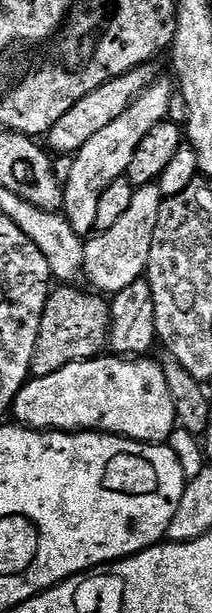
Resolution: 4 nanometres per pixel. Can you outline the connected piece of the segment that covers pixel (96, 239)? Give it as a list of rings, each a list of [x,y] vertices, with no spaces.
[[[158,183],[136,188],[133,202],[124,216],[107,232],[92,235],[83,245],[83,276],[100,293],[114,294],[125,290],[125,286],[144,279],[149,262],[150,246],[153,243],[153,230],[157,227],[157,218],[165,197]]]

